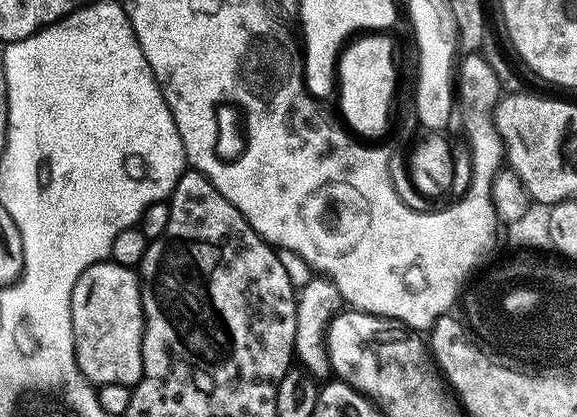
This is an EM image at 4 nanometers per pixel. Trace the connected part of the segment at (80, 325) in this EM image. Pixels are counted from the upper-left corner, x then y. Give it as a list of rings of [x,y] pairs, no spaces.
[[[108,258],[77,278],[71,295],[75,357],[90,384],[134,386],[143,377],[143,299],[139,273]]]

